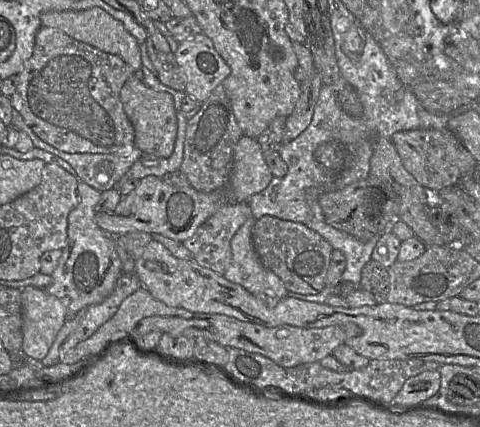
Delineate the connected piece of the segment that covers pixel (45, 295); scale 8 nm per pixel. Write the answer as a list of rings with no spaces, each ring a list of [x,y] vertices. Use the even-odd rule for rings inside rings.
[[[21,289],[22,346],[31,361],[41,361],[67,320],[66,303],[45,289]]]

